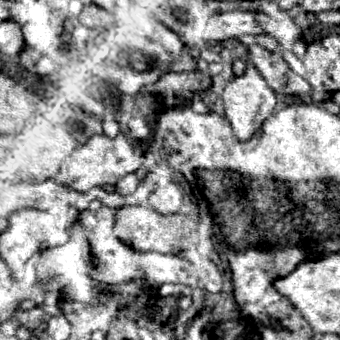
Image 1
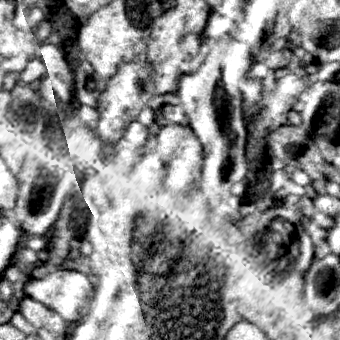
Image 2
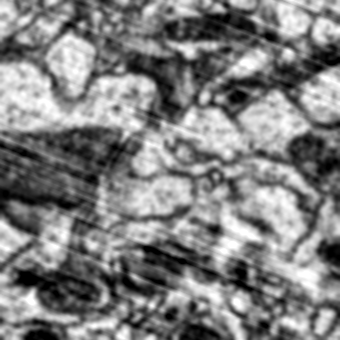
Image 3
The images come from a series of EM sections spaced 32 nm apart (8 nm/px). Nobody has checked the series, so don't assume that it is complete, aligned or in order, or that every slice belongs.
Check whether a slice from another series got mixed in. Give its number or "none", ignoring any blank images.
none

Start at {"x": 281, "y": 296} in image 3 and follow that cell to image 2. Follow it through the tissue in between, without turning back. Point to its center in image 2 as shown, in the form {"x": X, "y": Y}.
{"x": 278, "y": 58}

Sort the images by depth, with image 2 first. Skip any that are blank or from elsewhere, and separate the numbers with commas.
2, 1, 3

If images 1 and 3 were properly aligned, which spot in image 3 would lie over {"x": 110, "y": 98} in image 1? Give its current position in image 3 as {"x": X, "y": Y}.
{"x": 206, "y": 68}

